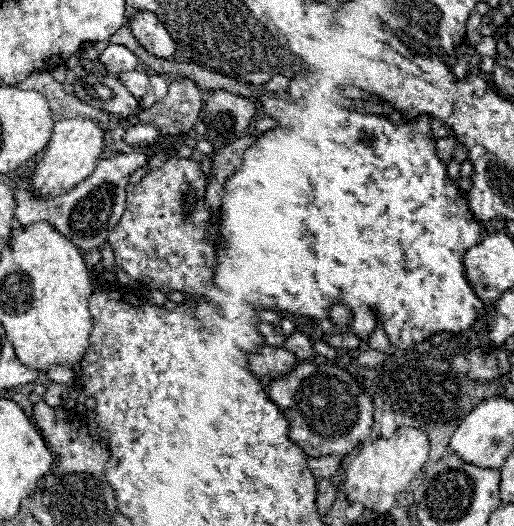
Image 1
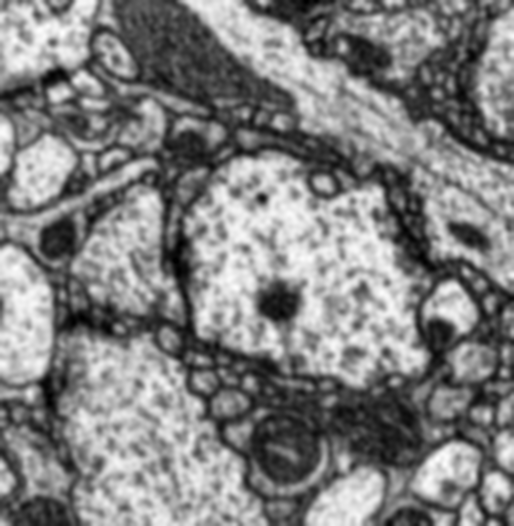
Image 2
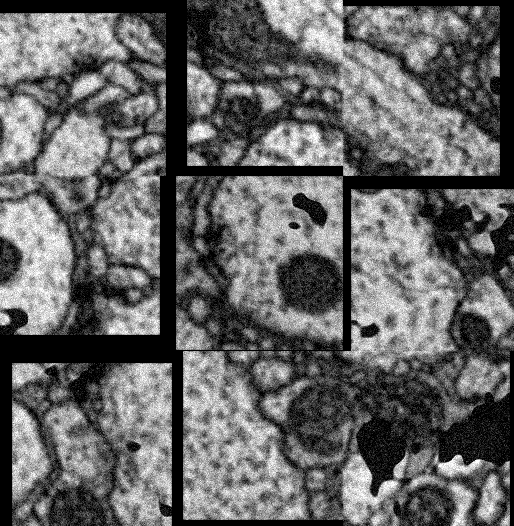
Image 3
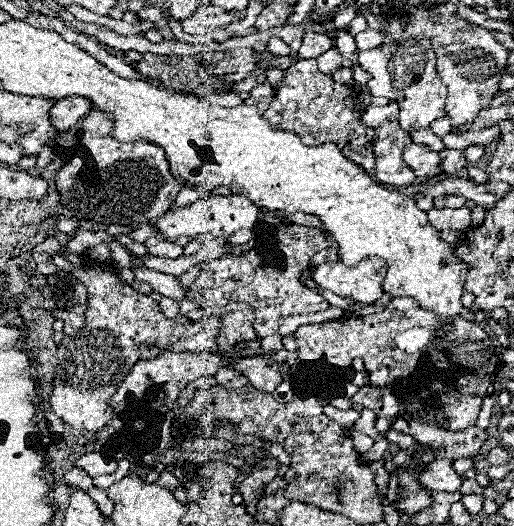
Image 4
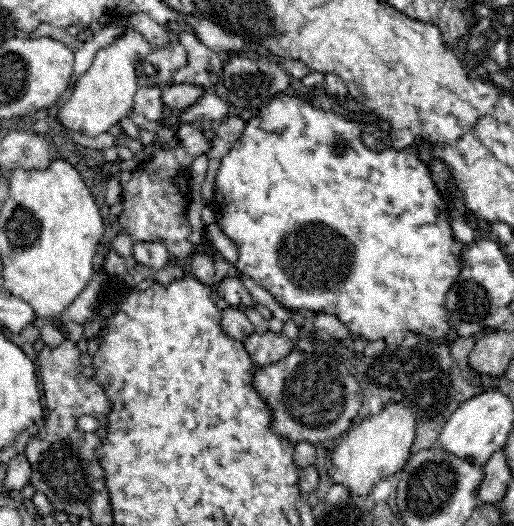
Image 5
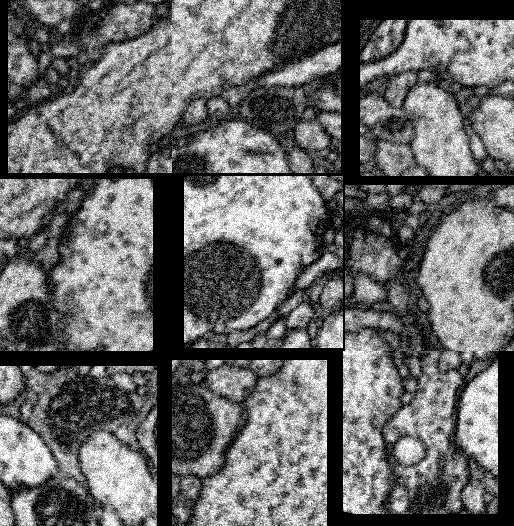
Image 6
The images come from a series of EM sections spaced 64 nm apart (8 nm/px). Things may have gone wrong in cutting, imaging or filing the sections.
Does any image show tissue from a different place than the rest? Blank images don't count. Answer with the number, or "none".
4

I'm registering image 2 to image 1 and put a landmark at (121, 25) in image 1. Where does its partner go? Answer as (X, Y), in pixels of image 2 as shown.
(87, 50)

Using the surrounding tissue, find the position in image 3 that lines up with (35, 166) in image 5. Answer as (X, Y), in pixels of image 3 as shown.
(9, 192)

